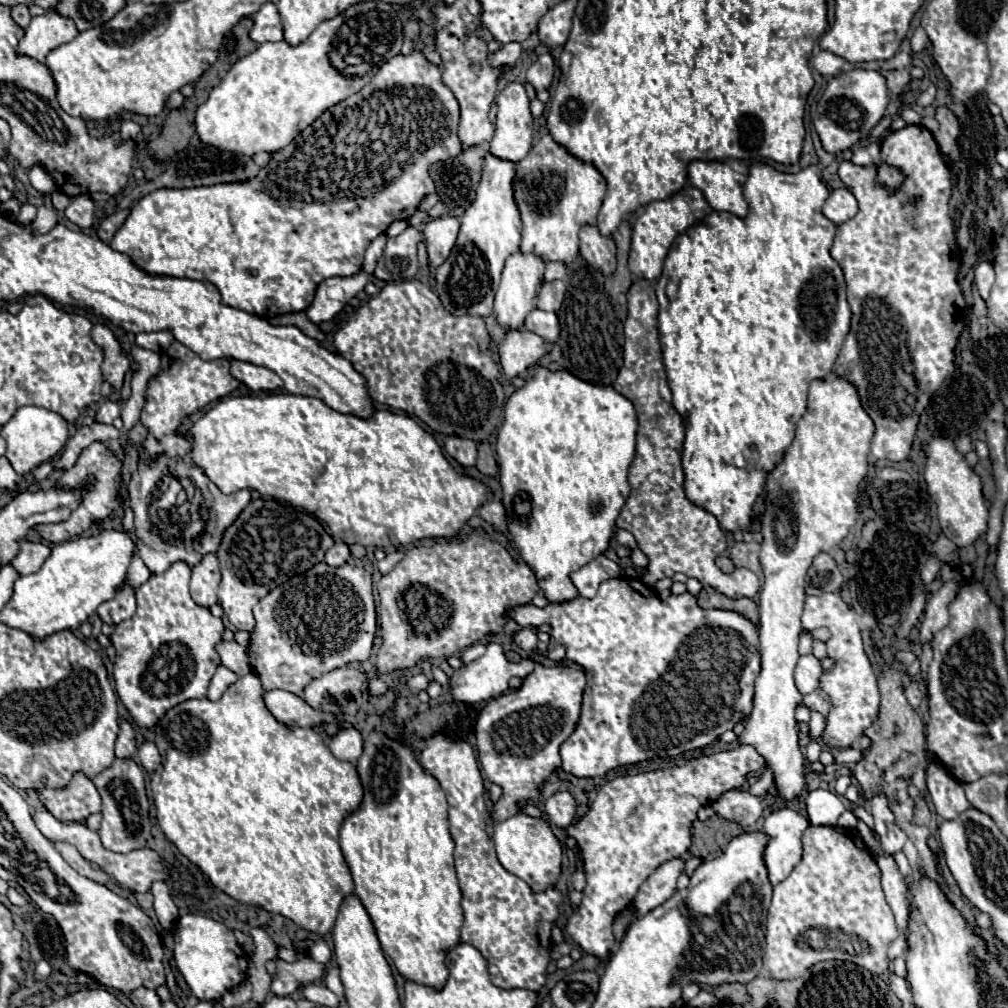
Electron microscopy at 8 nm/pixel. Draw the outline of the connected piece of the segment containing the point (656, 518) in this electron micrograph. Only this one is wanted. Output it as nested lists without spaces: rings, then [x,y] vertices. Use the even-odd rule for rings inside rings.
[[[639,278],[631,284],[627,292],[629,314],[625,322],[625,346],[623,346],[623,366],[615,380],[615,390],[629,398],[637,410],[639,430],[635,458],[629,466],[629,486],[631,494],[617,516],[615,526],[629,530],[639,550],[649,558],[645,582],[653,586],[655,580],[683,572],[685,576],[697,578],[701,584],[713,586],[717,592],[729,598],[753,598],[759,592],[759,580],[751,570],[737,568],[733,574],[723,574],[715,564],[715,559],[727,547],[725,532],[717,518],[705,508],[687,500],[683,490],[683,442],[685,442],[685,422],[681,414],[673,408],[671,390],[667,386],[667,376],[661,360],[659,332],[657,332],[657,312],[659,304],[655,298],[655,284],[651,280]],[[639,342],[647,342],[647,354],[639,354]]]

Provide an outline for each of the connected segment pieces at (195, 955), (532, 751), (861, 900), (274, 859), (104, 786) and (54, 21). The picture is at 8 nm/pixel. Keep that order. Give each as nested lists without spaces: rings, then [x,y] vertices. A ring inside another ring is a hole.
[[[187,914],[177,920],[173,936],[177,968],[181,970],[185,982],[191,986],[193,996],[199,1000],[213,1002],[246,979],[249,957],[238,944],[233,931],[225,924],[207,916]]]
[[[537,664],[523,680],[521,688],[493,698],[481,710],[481,720],[477,718],[475,724],[479,762],[487,780],[503,790],[491,812],[495,824],[515,816],[527,799],[536,800],[541,794],[541,784],[561,768],[559,746],[577,726],[583,690],[583,670],[569,666],[547,668]]]
[[[809,826],[803,832],[801,842],[801,862],[793,868],[789,878],[779,882],[779,886],[773,886],[773,900],[767,912],[767,950],[763,956],[767,974],[775,980],[795,980],[803,976],[805,970],[825,960],[845,960],[867,968],[873,974],[883,974],[887,970],[887,948],[899,936],[899,930],[881,890],[881,870],[863,838],[855,832],[853,842],[851,832],[841,826]]]
[[[253,672],[237,678],[237,682],[233,682],[217,702],[211,702],[209,698],[201,698],[201,700],[195,698],[195,700],[185,700],[185,702],[173,706],[155,724],[153,732],[155,732],[155,744],[163,756],[163,762],[151,776],[151,790],[153,790],[155,808],[157,808],[157,822],[159,822],[161,830],[165,832],[165,836],[179,848],[179,852],[183,856],[187,856],[193,864],[197,864],[203,870],[203,874],[207,874],[211,878],[211,882],[219,890],[229,894],[231,898],[245,902],[245,904],[257,904],[269,912],[279,912],[285,918],[291,918],[299,926],[307,928],[309,932],[319,932],[319,934],[331,932],[343,898],[353,892],[351,872],[349,872],[349,866],[339,848],[339,828],[341,828],[343,818],[349,812],[357,810],[363,800],[363,786],[359,782],[355,766],[351,762],[337,760],[325,746],[319,732],[315,732],[311,728],[285,726],[285,724],[277,722],[275,716],[267,710],[267,706],[263,702],[263,686],[261,686],[259,676]]]
[[[115,758],[115,762],[109,768],[105,768],[93,778],[93,784],[101,794],[103,820],[99,826],[99,836],[103,846],[113,852],[131,852],[137,848],[145,848],[147,838],[151,836],[151,822],[143,768],[137,766],[133,760]],[[125,810],[131,814],[131,822],[125,818]]]
[[[47,10],[45,14],[31,18],[31,24],[27,26],[17,50],[39,62],[45,62],[45,56],[53,48],[71,42],[77,34],[79,30],[69,16],[63,16],[57,10]]]

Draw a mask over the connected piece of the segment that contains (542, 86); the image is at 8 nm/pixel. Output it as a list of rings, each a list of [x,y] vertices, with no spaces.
[[[543,52],[527,70],[527,82],[537,90],[547,90],[553,80],[553,56],[549,52]]]

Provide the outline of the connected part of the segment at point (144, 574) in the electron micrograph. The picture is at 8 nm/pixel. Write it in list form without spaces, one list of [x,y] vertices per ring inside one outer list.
[[[133,558],[133,560],[131,560],[129,574],[131,574],[131,582],[133,582],[133,584],[143,584],[143,582],[147,582],[147,578],[151,576],[151,572],[147,570],[147,566],[145,566],[139,558]]]

